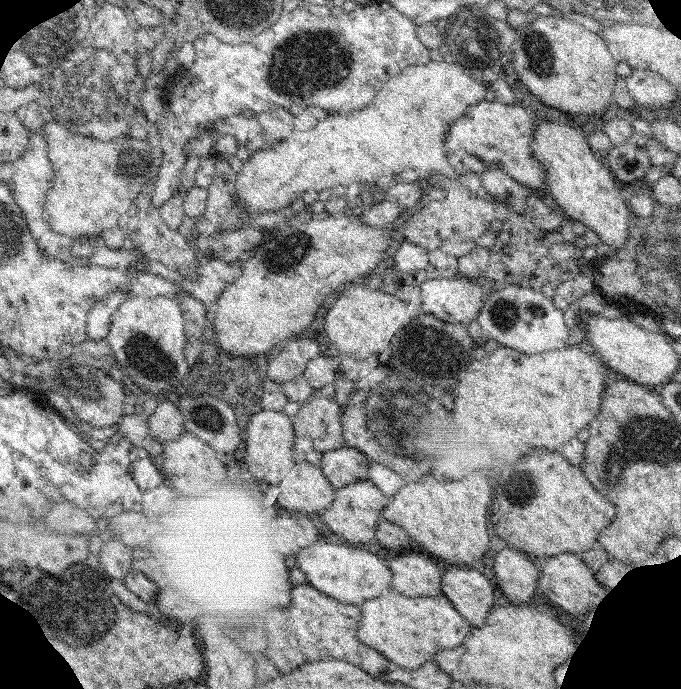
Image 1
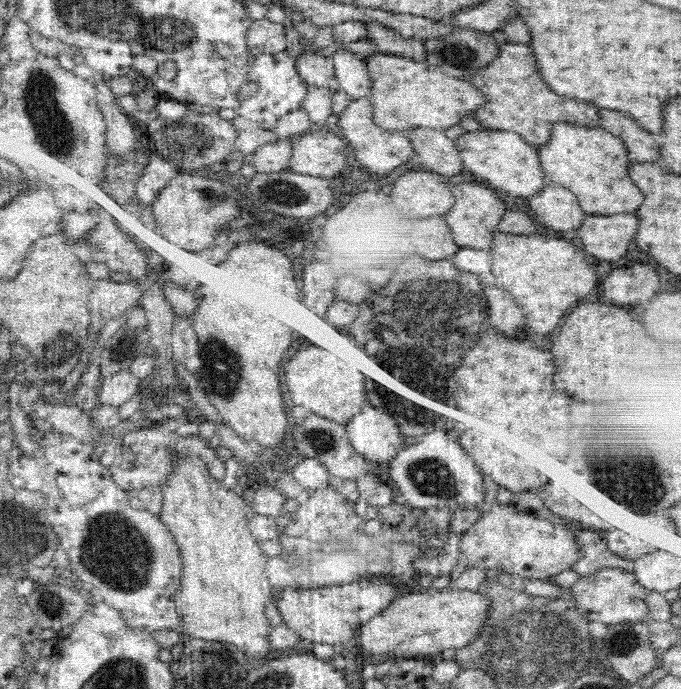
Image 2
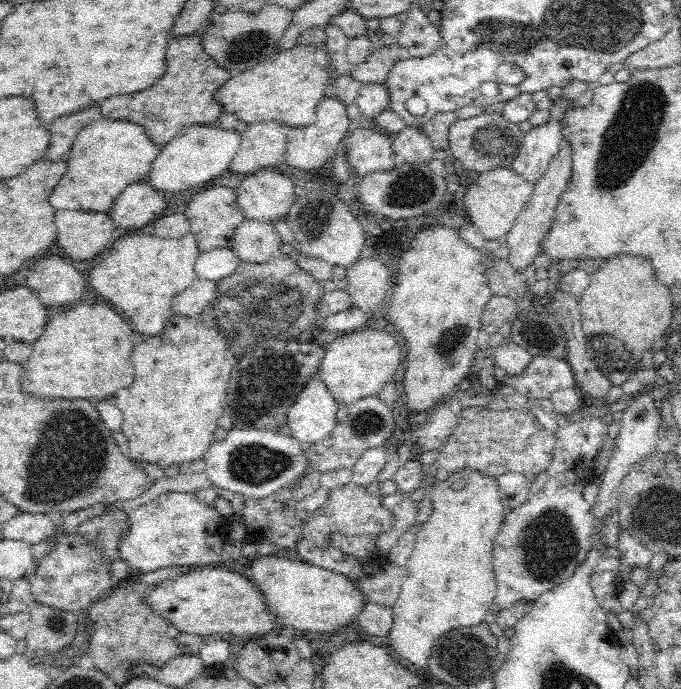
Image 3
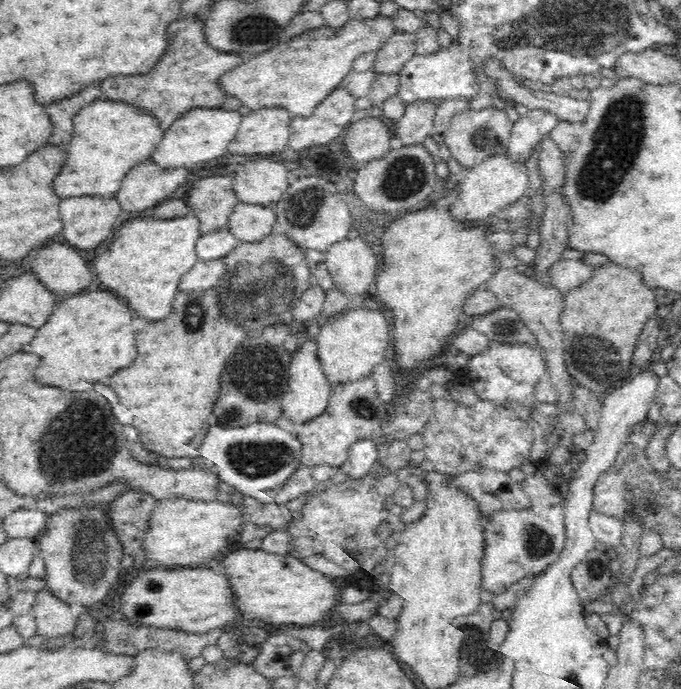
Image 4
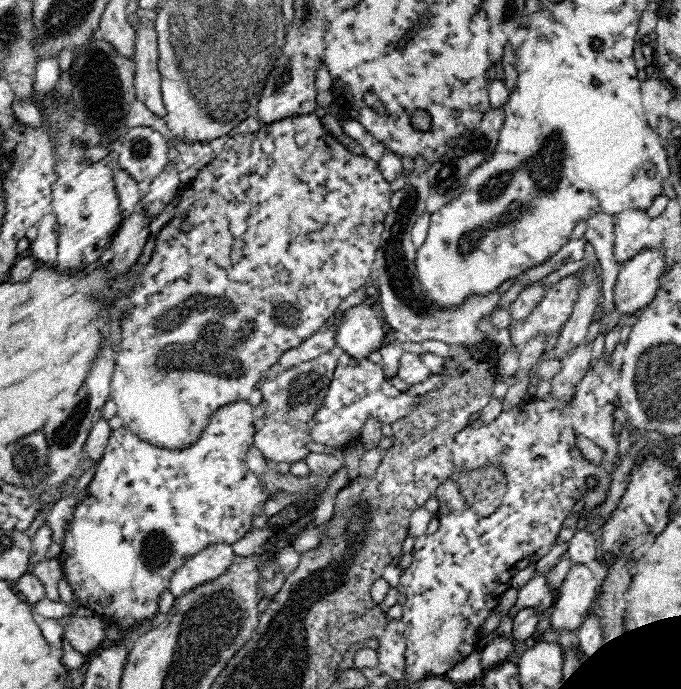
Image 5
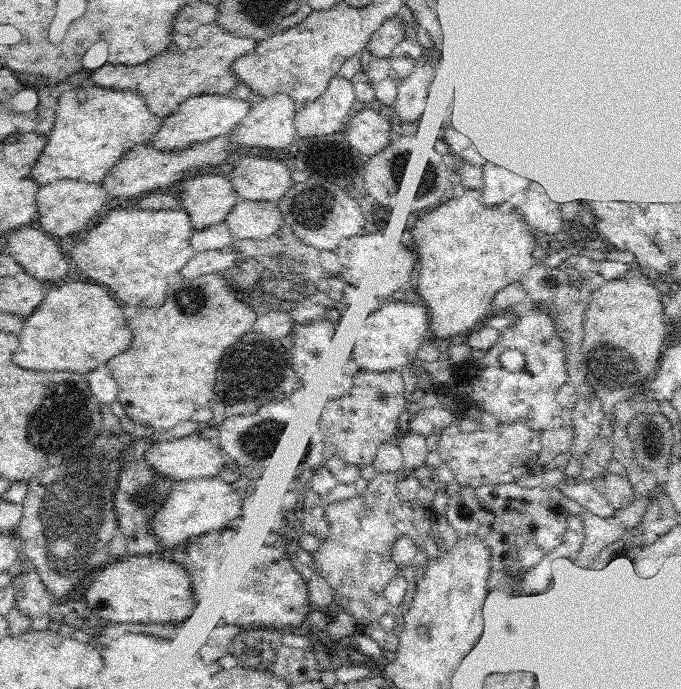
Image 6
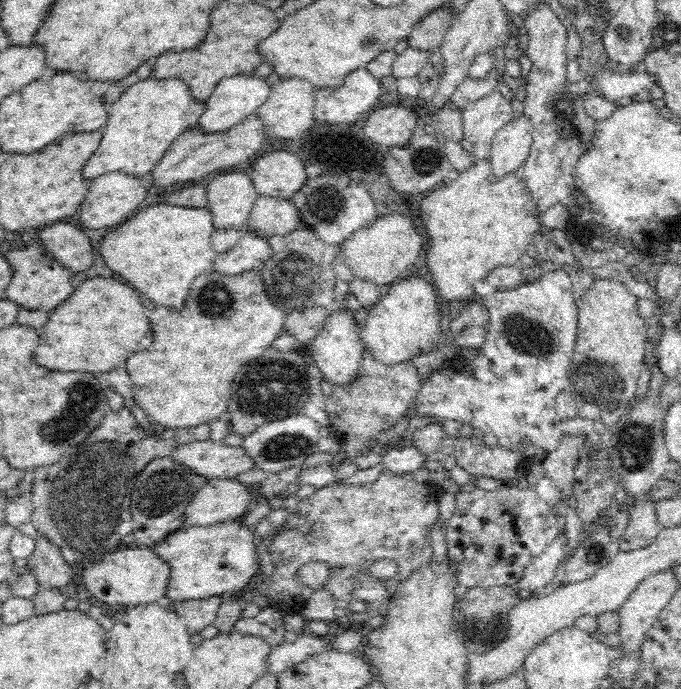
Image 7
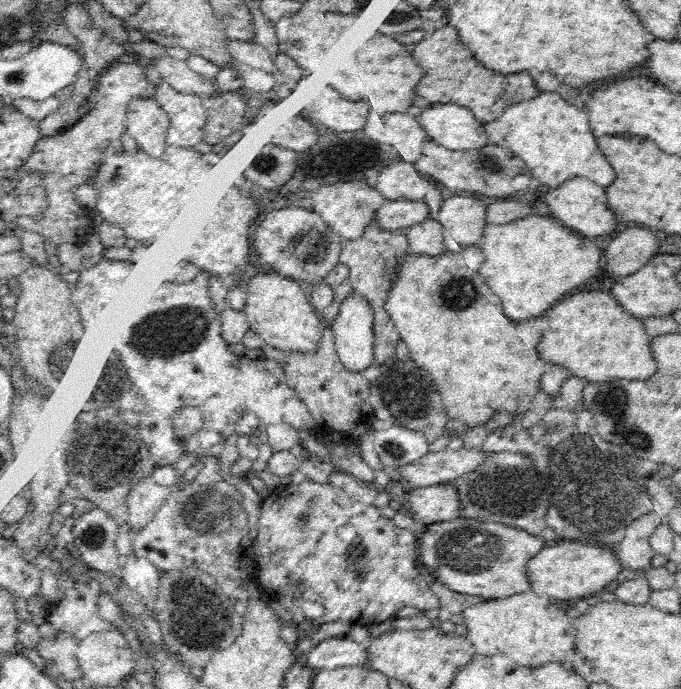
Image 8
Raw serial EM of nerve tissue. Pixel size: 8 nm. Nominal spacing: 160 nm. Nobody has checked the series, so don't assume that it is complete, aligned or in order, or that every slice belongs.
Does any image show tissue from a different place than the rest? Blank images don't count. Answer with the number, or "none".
5

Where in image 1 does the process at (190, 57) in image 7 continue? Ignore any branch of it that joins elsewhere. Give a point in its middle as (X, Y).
(314, 625)

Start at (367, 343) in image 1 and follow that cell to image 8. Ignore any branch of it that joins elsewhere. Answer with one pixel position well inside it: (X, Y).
(277, 312)

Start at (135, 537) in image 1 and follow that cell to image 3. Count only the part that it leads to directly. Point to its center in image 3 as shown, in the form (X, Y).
(375, 71)

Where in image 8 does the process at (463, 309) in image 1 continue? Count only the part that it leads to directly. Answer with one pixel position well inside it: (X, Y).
(352, 335)

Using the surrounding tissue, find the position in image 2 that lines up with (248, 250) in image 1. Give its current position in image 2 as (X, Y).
(198, 364)

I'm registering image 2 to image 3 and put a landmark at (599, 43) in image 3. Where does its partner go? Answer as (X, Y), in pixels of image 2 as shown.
(87, 34)

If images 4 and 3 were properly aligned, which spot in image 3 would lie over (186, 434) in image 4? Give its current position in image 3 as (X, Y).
(197, 437)

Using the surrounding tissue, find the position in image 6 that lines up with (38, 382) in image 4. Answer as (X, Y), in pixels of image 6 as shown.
(13, 370)

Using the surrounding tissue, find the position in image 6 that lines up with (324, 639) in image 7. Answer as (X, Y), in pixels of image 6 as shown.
(352, 669)

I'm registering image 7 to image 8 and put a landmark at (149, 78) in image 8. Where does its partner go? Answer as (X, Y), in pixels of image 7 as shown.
(513, 80)

